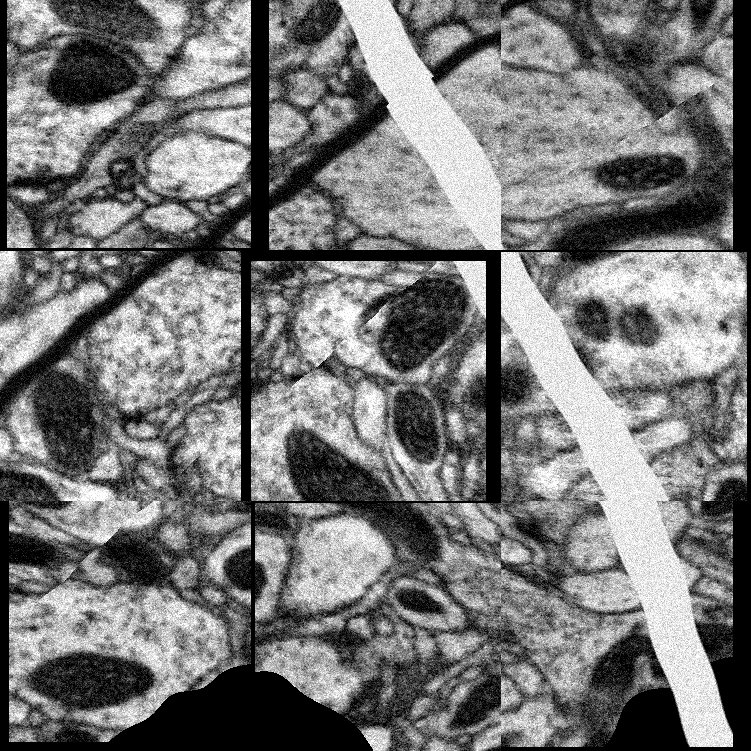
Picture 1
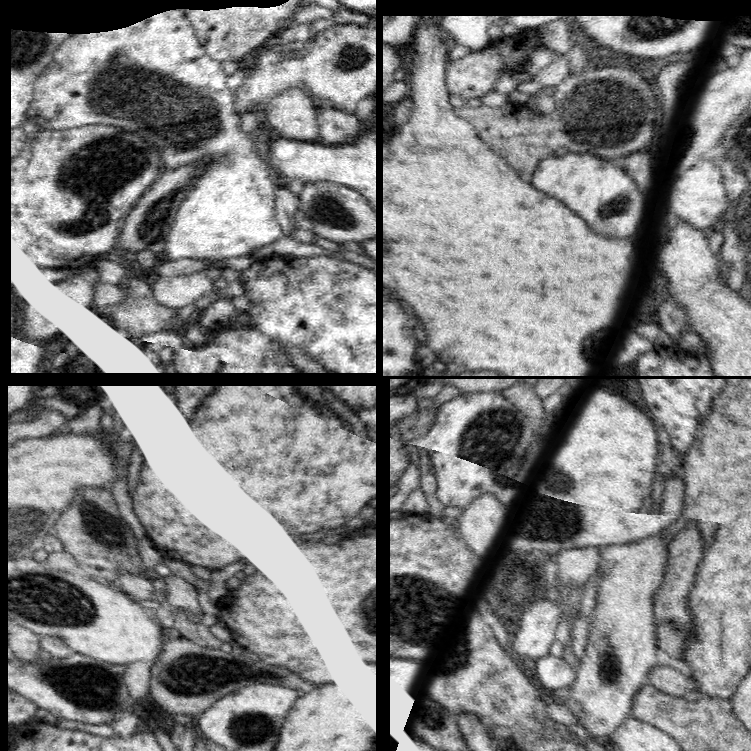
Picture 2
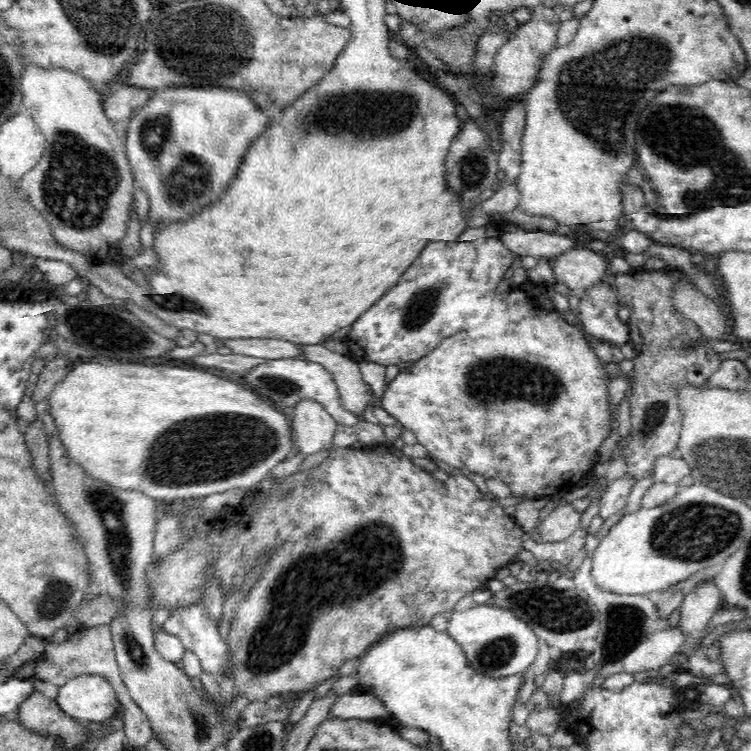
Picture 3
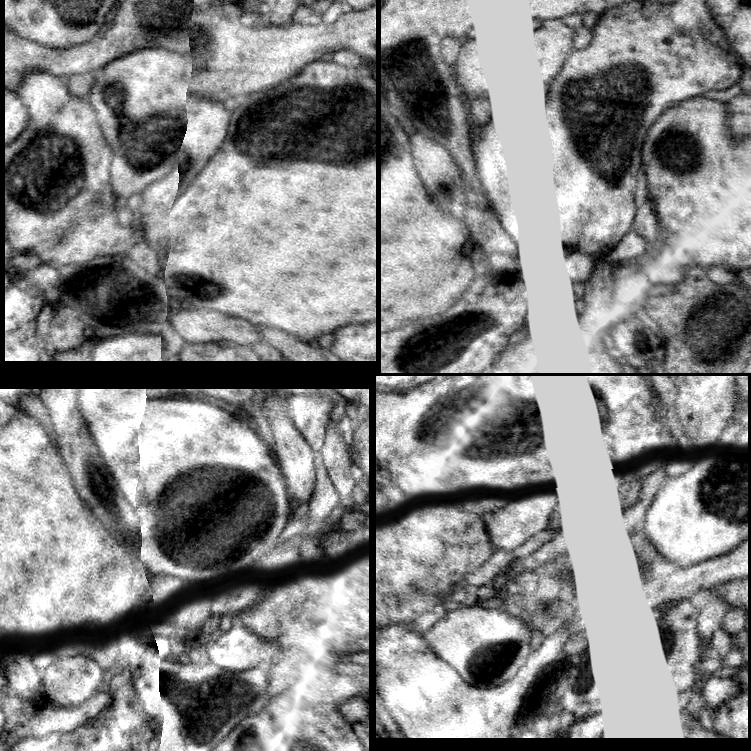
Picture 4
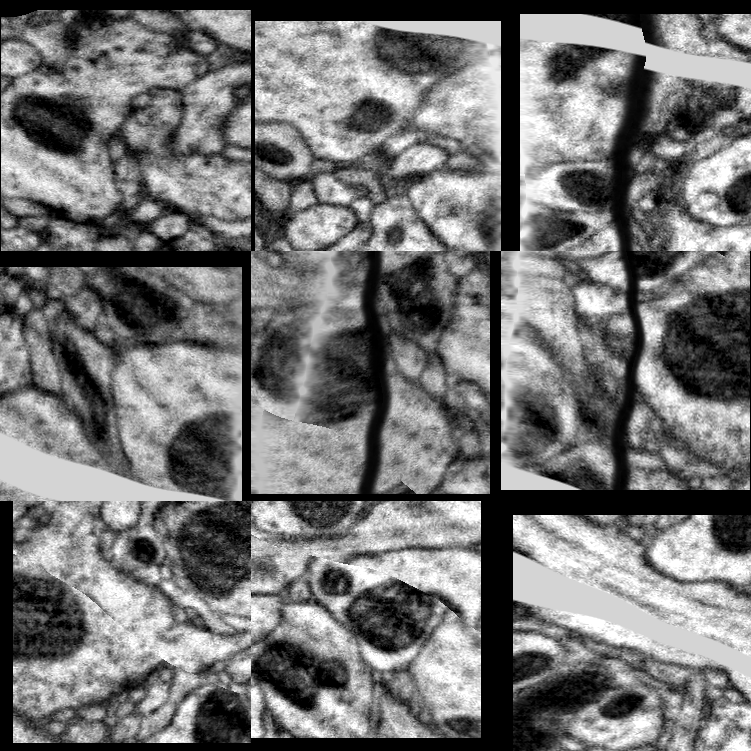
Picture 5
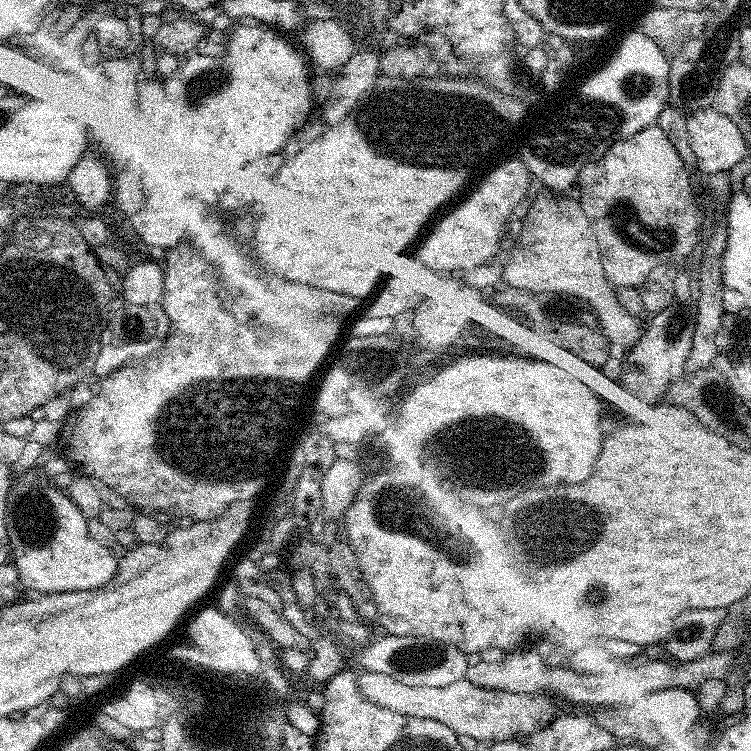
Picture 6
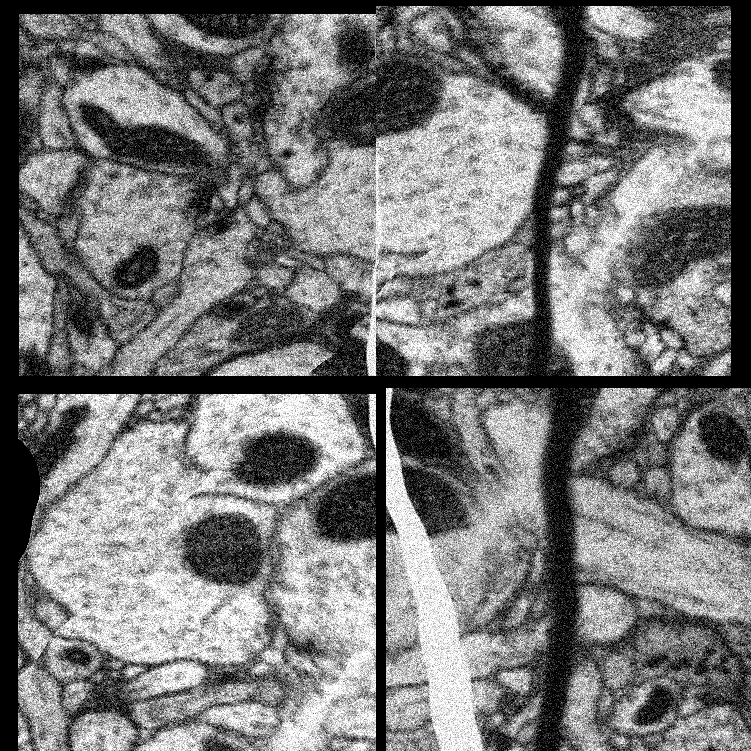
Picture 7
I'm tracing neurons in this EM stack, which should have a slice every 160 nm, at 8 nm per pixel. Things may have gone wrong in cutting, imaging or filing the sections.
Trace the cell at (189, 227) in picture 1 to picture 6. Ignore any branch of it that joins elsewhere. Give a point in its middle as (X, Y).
(144, 286)

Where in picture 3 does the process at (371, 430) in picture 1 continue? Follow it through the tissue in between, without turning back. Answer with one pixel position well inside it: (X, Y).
(312, 427)

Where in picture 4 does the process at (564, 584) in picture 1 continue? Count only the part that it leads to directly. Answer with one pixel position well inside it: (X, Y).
(69, 682)

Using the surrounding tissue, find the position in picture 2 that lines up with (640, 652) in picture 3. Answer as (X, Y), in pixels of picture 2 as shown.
(90, 713)

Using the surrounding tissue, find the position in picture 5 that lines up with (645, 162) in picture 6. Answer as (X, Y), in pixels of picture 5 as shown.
(322, 641)

